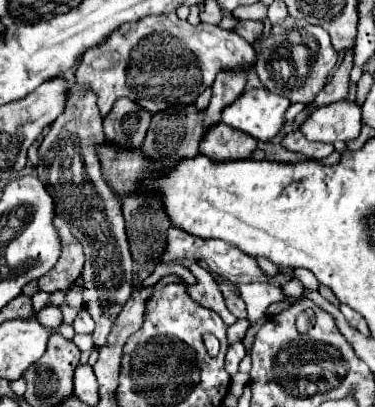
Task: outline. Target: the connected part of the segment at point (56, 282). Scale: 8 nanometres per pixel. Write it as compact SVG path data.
M57 217L55 227L61 235L63 251L61 251L57 265L39 279L39 291L45 291L45 293L69 291L75 285L77 277L81 275L81 269L85 263L81 243L71 235L69 225L65 225L65 221L61 221L61 217Z

